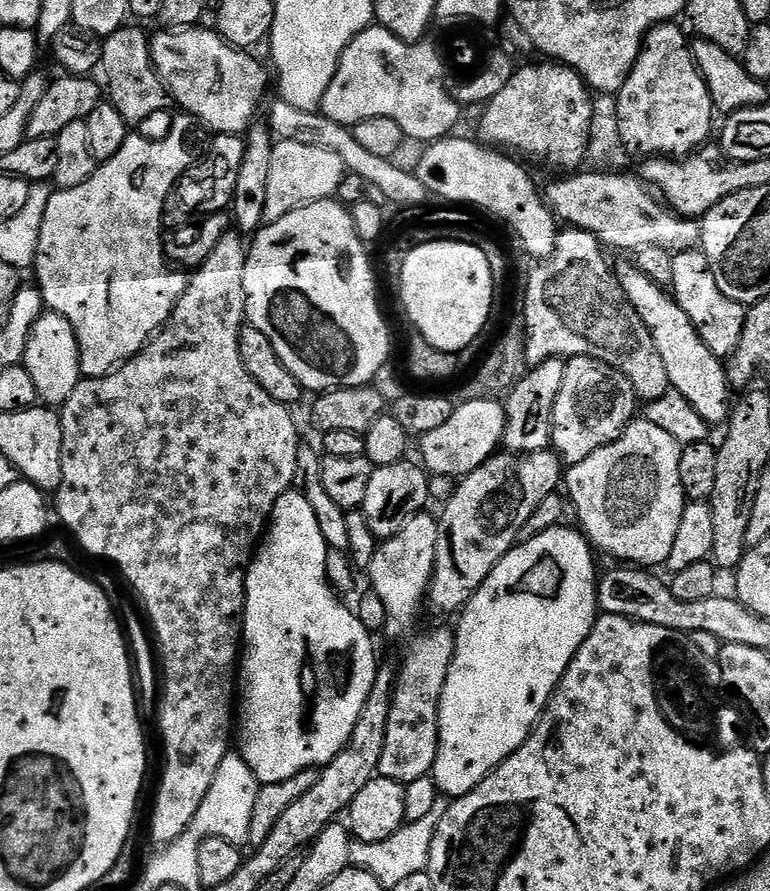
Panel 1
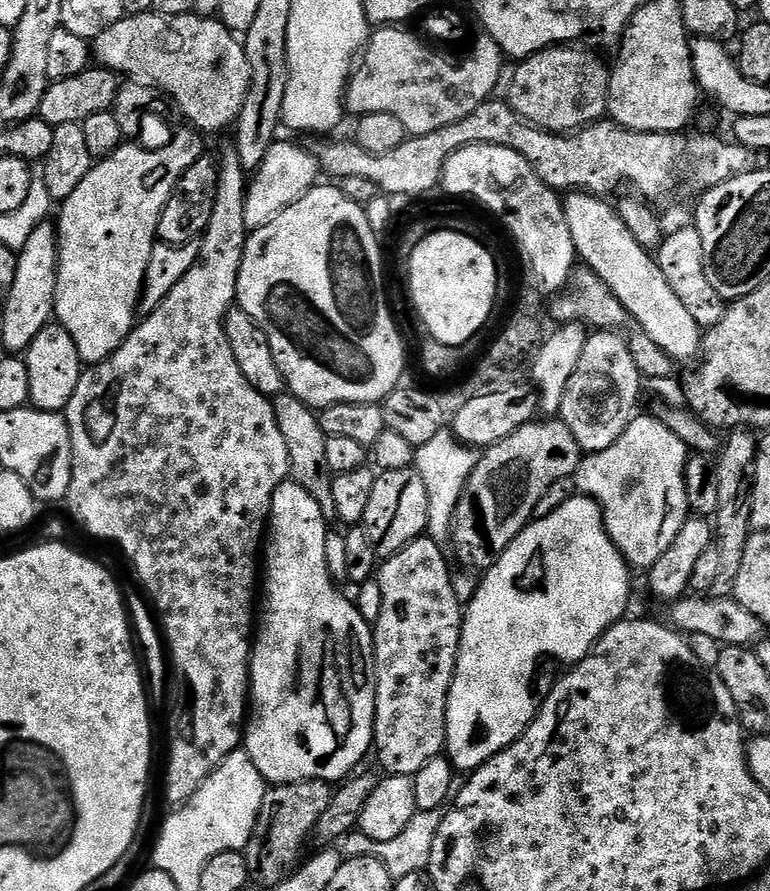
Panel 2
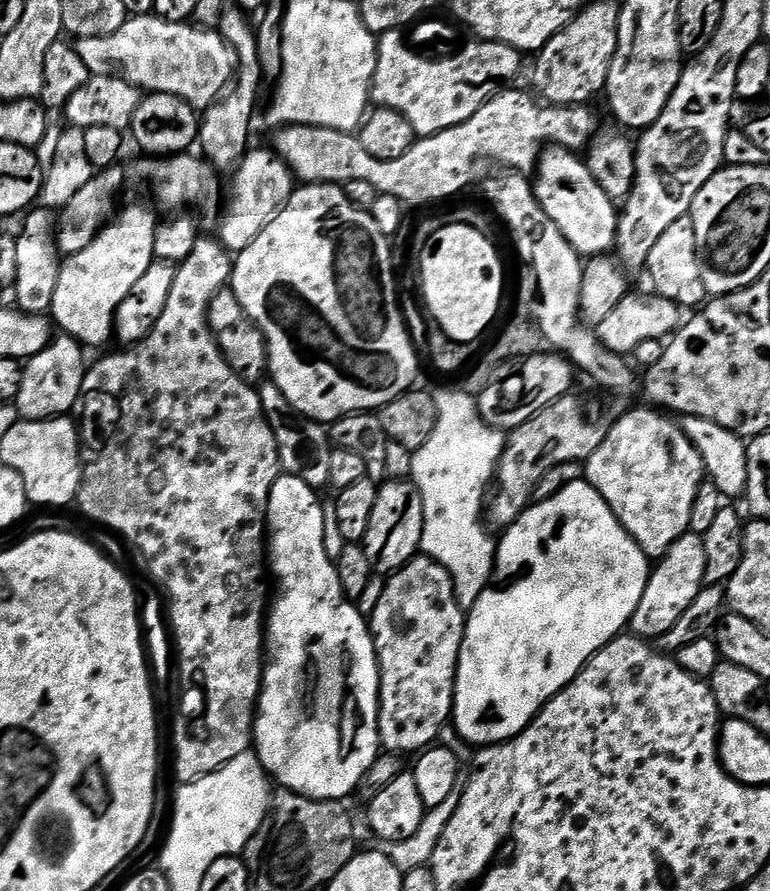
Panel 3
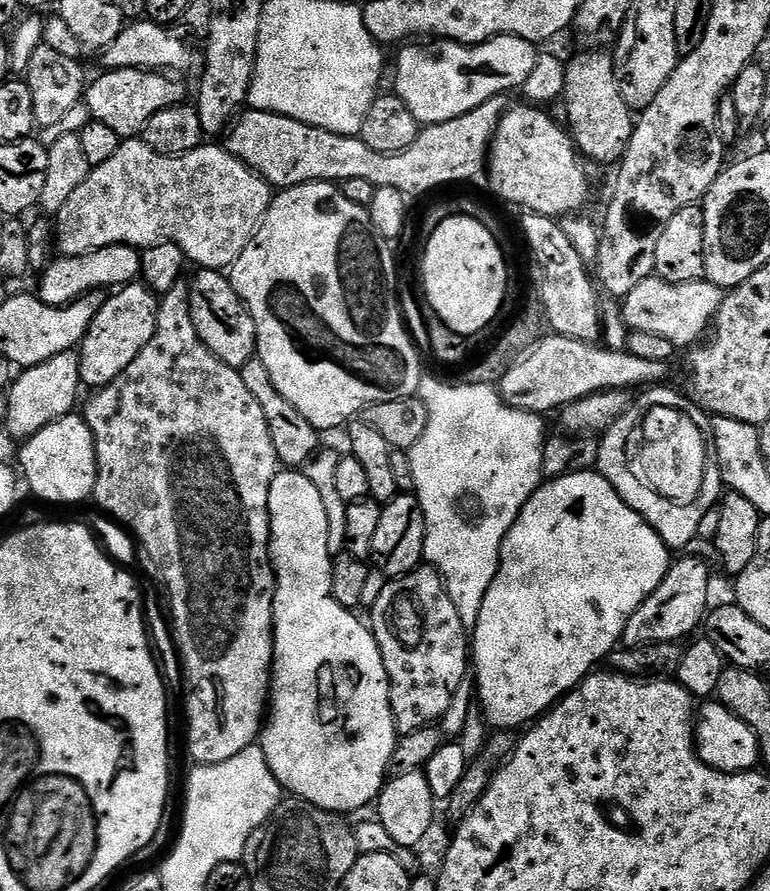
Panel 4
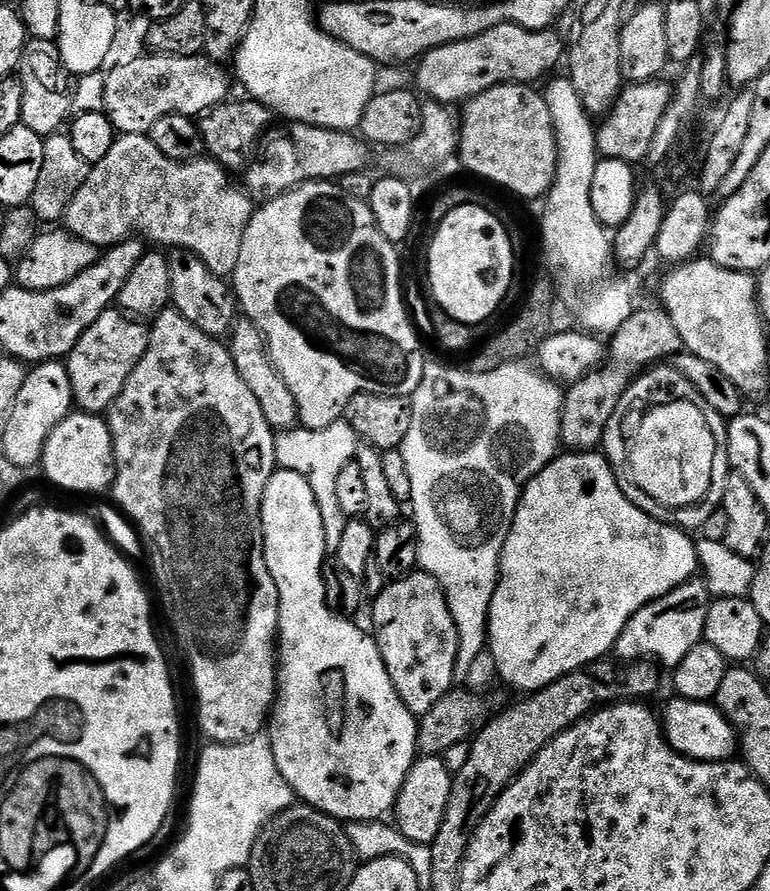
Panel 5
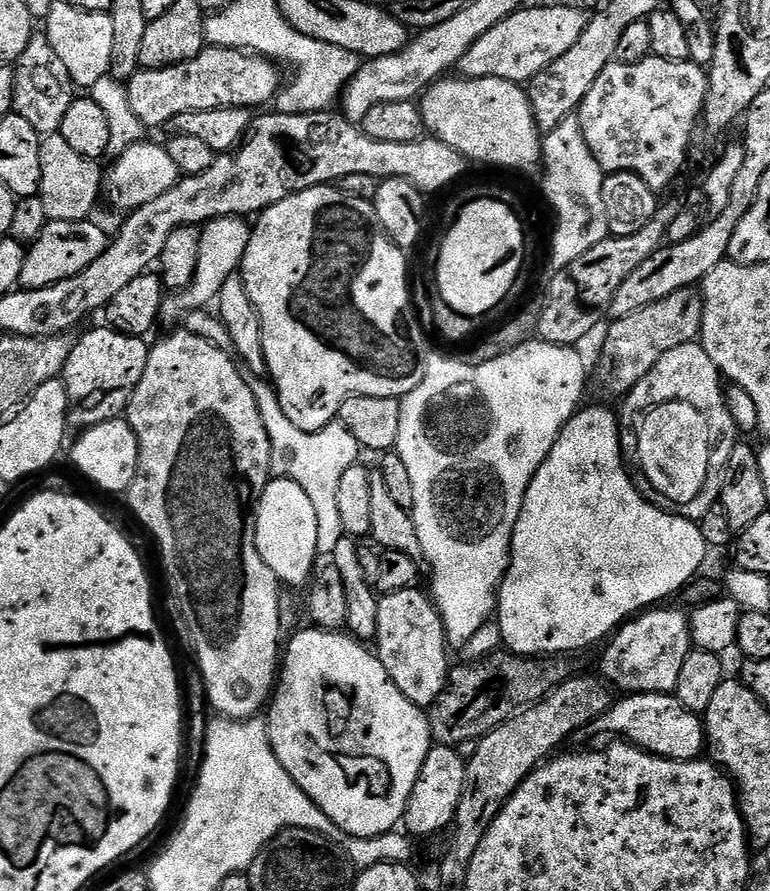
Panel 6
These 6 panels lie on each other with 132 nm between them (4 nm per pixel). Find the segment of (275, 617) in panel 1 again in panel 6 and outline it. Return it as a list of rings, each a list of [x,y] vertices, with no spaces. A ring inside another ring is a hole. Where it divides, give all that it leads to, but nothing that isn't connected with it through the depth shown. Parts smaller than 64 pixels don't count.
[[[269,479],[264,493],[260,495],[260,503],[256,505],[256,545],[258,554],[262,554],[262,562],[274,570],[281,585],[303,589],[311,581],[320,546],[318,518],[310,497],[302,486],[298,486],[298,482]],[[308,626],[305,632],[298,633],[289,644],[287,641],[282,652],[282,667],[278,672],[276,687],[266,708],[266,723],[268,725],[268,741],[278,762],[282,762],[286,774],[290,774],[290,778],[294,778],[296,785],[323,810],[326,818],[330,818],[330,822],[334,822],[346,834],[357,836],[363,840],[391,832],[403,821],[406,802],[409,801],[410,793],[418,780],[418,774],[421,773],[426,754],[434,746],[429,715],[416,704],[410,702],[398,690],[398,686],[394,686],[390,674],[386,674],[375,651],[343,631],[326,632],[323,628],[315,626]]]

